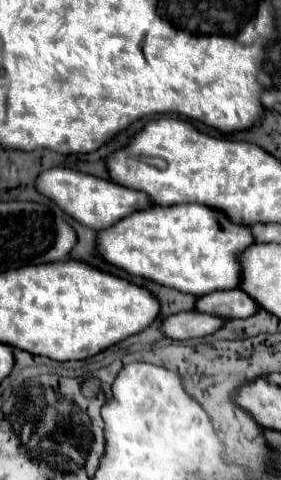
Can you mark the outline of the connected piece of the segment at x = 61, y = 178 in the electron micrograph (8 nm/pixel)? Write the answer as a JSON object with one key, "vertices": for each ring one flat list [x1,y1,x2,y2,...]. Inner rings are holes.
{"vertices":[[50,168,42,172,36,180,36,188,52,198,66,214,70,214,74,220,82,222,84,226,90,226,94,230,106,230,108,226,114,226,128,214,146,210,154,206,154,200,146,192,138,192,126,186,120,186,112,180,104,180,92,174,84,174,70,168]]}

